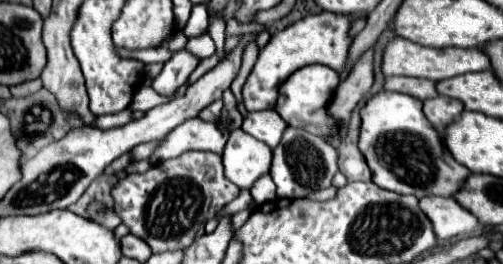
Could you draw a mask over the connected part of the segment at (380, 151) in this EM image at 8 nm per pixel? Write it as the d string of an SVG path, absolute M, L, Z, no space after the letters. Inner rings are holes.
M382 91L362 107L362 129L358 147L366 163L376 173L376 185L400 195L422 197L454 197L470 171L460 165L442 143L442 137L432 127L422 111L422 101L404 95Z

